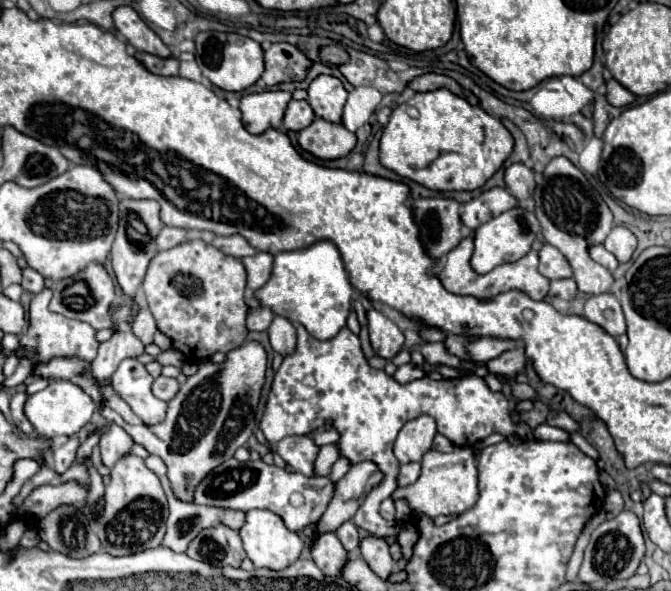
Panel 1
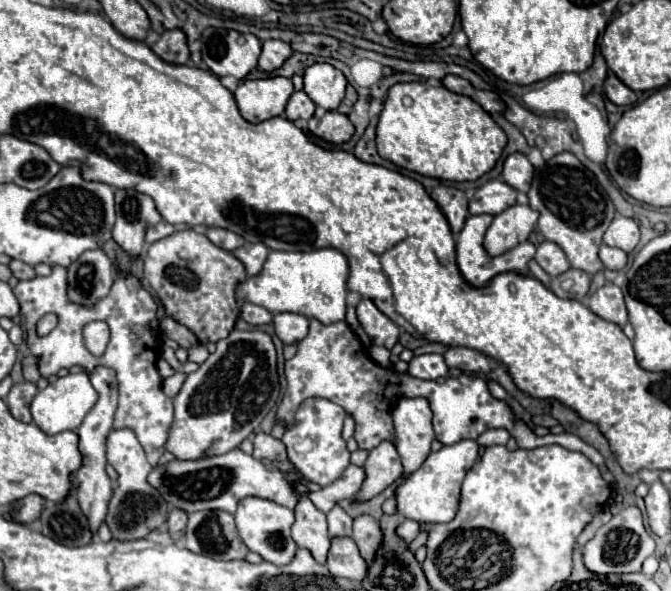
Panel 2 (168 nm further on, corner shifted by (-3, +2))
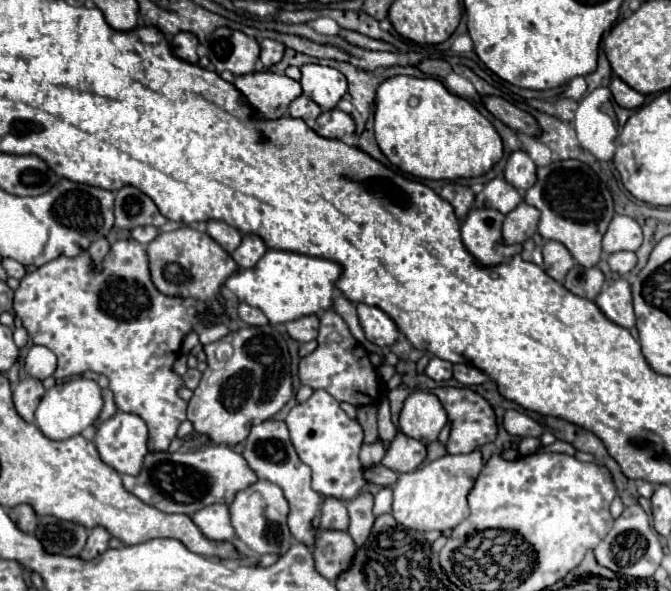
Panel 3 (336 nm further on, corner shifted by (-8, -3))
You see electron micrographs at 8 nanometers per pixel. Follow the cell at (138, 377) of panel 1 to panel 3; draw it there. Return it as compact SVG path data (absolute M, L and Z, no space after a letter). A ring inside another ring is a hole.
M116 240L102 260L102 268L94 268L88 250L82 250L74 258L60 256L50 264L36 268L20 280L20 286L14 292L14 312L20 316L34 344L42 344L58 356L58 368L54 372L56 380L84 374L86 370L104 374L110 380L110 390L118 410L140 414L148 424L148 448L168 450L170 442L176 438L180 422L186 420L188 406L188 402L178 396L178 388L182 388L184 382L182 376L174 372L174 362L180 354L184 336L190 334L196 324L210 322L206 322L196 308L184 306L182 298L158 292L150 280L148 256L140 242ZM130 372L140 372L140 378L130 378Z

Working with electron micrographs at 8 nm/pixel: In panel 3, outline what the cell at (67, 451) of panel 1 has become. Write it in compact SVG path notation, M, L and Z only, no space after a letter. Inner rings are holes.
M38 518L34 536L42 542L42 548L48 554L78 556L86 544L88 530L72 526L72 522L60 522L58 518Z

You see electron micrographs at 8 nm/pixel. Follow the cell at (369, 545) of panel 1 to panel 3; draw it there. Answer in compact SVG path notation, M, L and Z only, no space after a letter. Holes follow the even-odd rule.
M362 492L360 496L356 496L354 500L350 500L346 504L348 516L350 516L348 534L352 536L356 546L364 544L364 538L368 538L372 522L376 520L376 516L372 514L372 500L374 500L374 496L370 492Z

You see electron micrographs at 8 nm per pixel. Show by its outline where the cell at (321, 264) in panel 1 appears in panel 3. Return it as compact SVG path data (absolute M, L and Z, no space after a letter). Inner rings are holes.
M268 248L268 252L252 268L238 268L232 276L228 276L224 286L232 290L240 302L260 308L272 324L278 324L328 310L332 306L336 280L340 274L342 270L336 262Z

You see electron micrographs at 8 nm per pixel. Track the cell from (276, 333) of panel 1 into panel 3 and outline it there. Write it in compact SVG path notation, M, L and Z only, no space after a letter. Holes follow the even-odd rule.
M310 314L310 316L302 316L302 318L296 318L292 322L286 322L286 328L288 328L288 334L298 340L298 342L310 342L318 336L318 316L316 314Z

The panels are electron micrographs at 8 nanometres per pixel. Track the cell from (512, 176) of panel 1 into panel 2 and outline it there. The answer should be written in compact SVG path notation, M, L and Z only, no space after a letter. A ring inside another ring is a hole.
M513 153L505 159L503 181L517 191L523 191L523 193L529 191L533 181L533 165L523 153Z

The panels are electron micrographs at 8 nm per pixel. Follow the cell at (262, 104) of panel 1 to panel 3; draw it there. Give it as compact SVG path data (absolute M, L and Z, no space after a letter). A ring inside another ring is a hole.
M270 70L236 76L234 86L248 98L260 118L268 120L286 116L290 102L302 94L300 82Z

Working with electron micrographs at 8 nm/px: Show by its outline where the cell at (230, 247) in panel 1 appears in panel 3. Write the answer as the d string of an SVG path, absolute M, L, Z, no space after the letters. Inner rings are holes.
M208 220L206 222L206 232L228 252L232 254L232 250L236 250L236 246L240 246L242 242L242 234L228 226L226 222L220 222L220 220Z

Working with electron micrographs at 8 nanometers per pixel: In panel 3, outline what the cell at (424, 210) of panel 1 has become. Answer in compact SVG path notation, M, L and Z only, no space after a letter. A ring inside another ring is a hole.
M446 184L442 188L440 196L452 204L452 208L460 220L466 218L466 214L470 212L470 208L474 204L474 192L462 184Z

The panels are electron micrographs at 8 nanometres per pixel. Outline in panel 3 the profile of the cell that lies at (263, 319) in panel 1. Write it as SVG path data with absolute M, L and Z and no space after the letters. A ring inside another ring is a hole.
M240 304L240 306L238 306L238 314L240 314L240 318L242 318L246 324L250 324L250 326L264 326L264 324L268 324L268 318L266 318L258 308L254 308L254 306Z

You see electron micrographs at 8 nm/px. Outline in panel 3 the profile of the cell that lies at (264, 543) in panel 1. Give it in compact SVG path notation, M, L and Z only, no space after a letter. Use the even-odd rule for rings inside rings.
M258 480L252 486L248 486L246 490L236 492L236 496L228 508L230 508L230 520L234 526L236 538L240 542L244 542L250 550L254 550L258 554L270 554L270 552L286 554L288 552L288 546L292 544L292 536L290 536L288 524L286 524L288 502L278 486L272 486L272 482Z

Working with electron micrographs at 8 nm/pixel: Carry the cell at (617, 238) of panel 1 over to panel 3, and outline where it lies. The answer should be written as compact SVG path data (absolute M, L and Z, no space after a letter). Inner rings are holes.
M616 214L602 238L602 250L614 254L620 250L638 250L642 244L642 230L638 222L630 216Z

